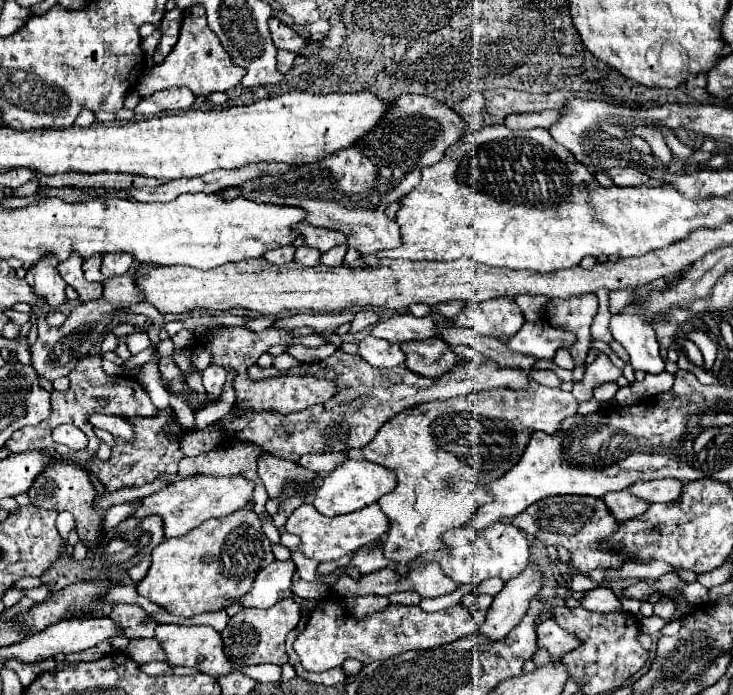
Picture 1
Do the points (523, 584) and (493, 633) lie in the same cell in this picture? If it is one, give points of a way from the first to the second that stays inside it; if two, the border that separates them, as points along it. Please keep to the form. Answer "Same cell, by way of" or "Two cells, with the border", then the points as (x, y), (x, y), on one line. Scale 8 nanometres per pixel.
Same cell, by way of (508, 620), (496, 633)

